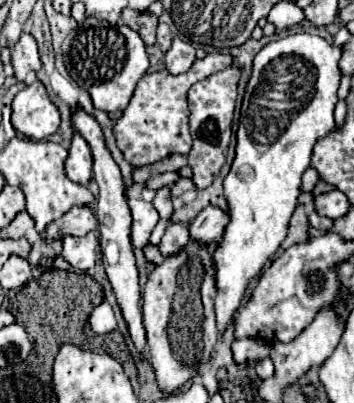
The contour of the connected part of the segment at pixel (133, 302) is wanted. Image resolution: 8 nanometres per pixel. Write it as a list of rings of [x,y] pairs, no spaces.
[[[78,109],[72,115],[72,123],[74,129],[88,141],[90,149],[92,149],[92,157],[94,157],[94,181],[98,183],[98,203],[96,203],[96,217],[98,217],[98,225],[100,225],[100,249],[102,249],[102,261],[104,261],[104,269],[108,273],[108,279],[114,287],[118,305],[122,309],[122,315],[128,323],[128,331],[130,337],[138,349],[138,353],[146,353],[146,331],[142,325],[142,309],[140,309],[140,285],[138,285],[138,271],[136,271],[136,263],[134,263],[134,251],[132,251],[132,243],[130,243],[130,235],[128,235],[128,199],[124,197],[124,181],[120,175],[118,165],[114,163],[110,151],[106,149],[104,143],[104,135],[100,125],[96,123],[96,119],[92,115],[88,115],[84,109]]]

